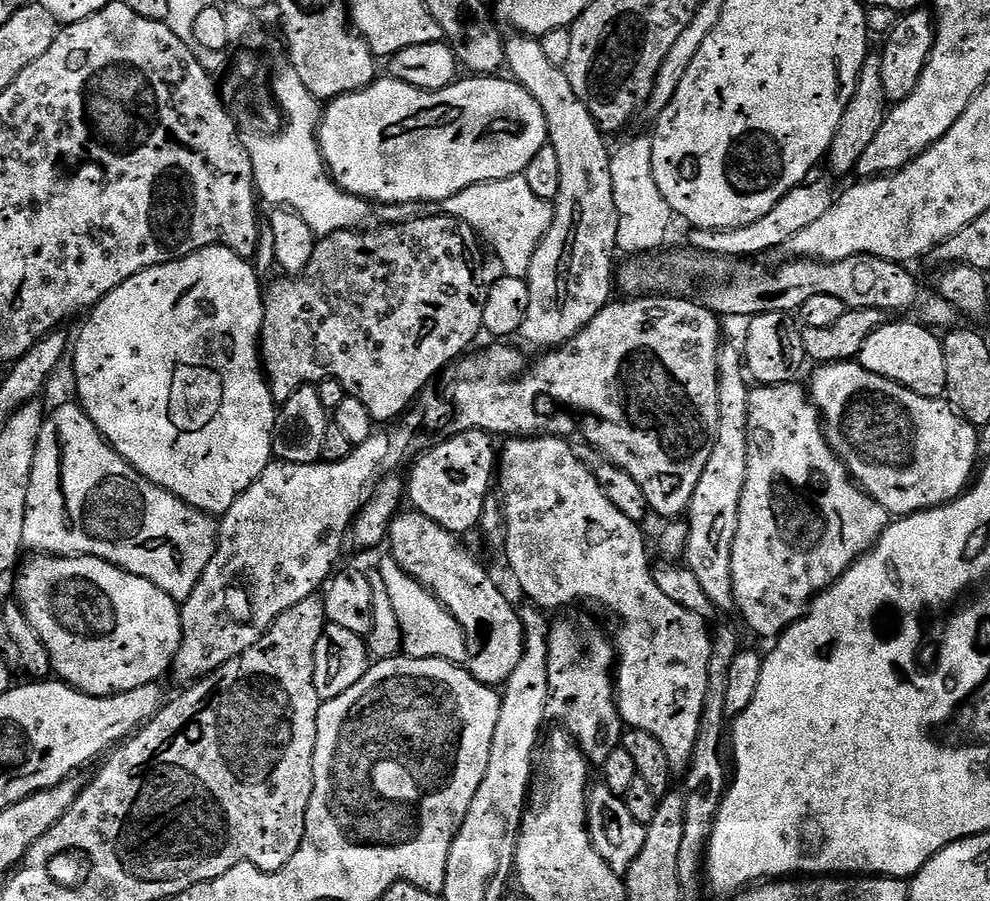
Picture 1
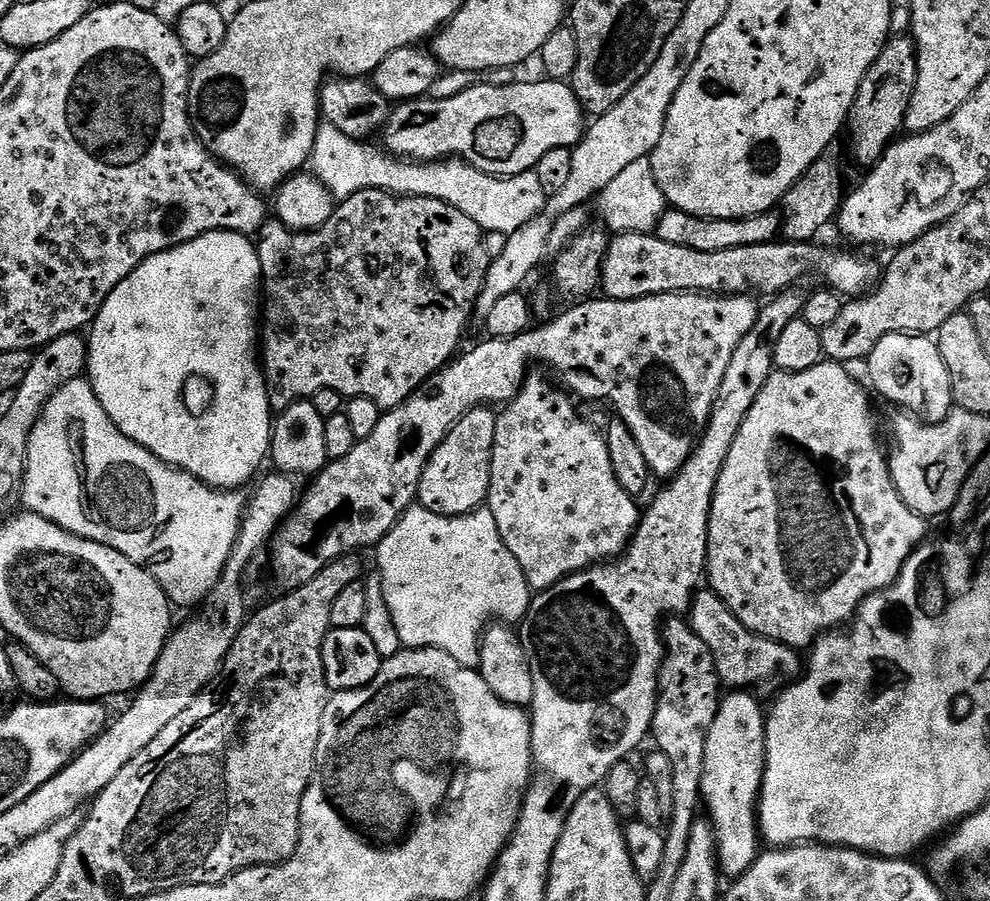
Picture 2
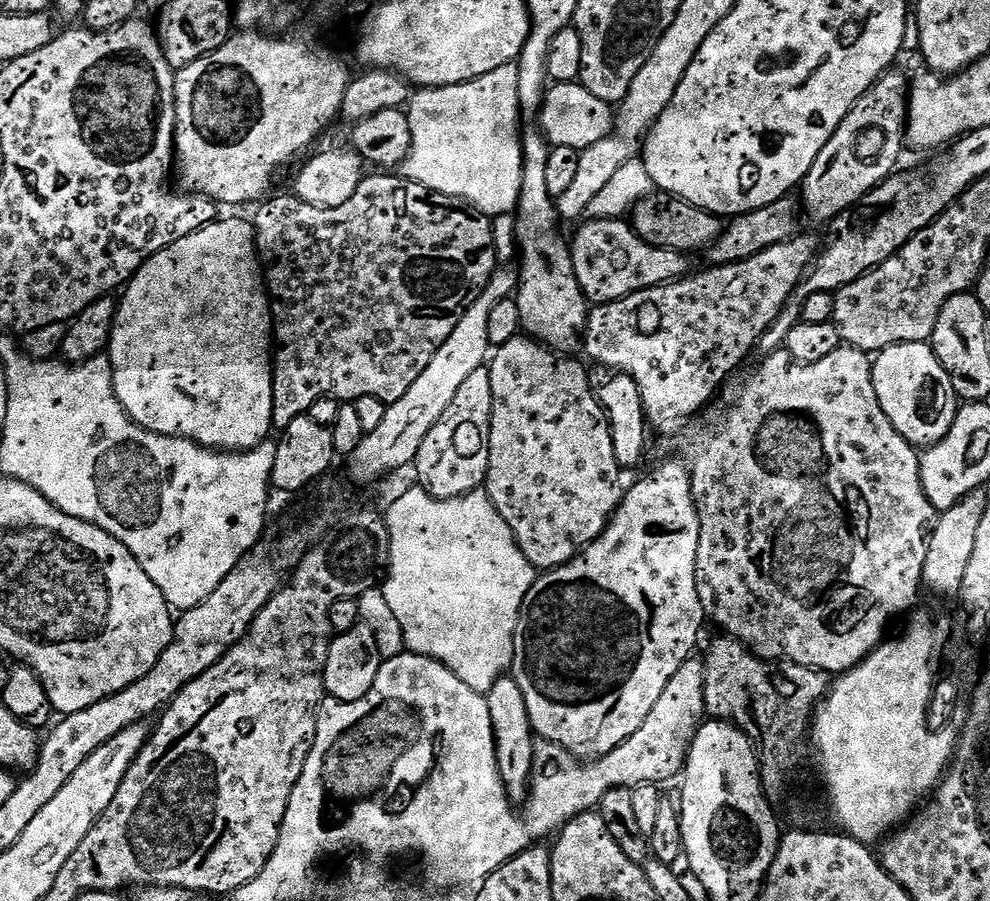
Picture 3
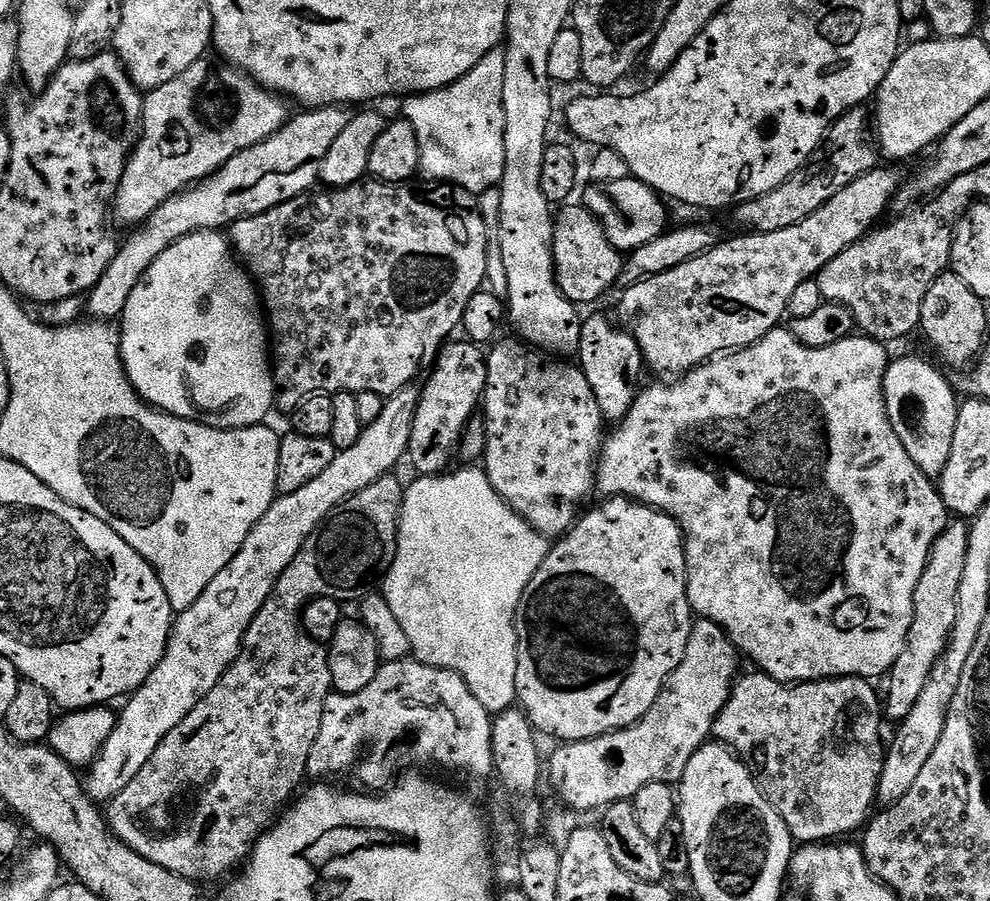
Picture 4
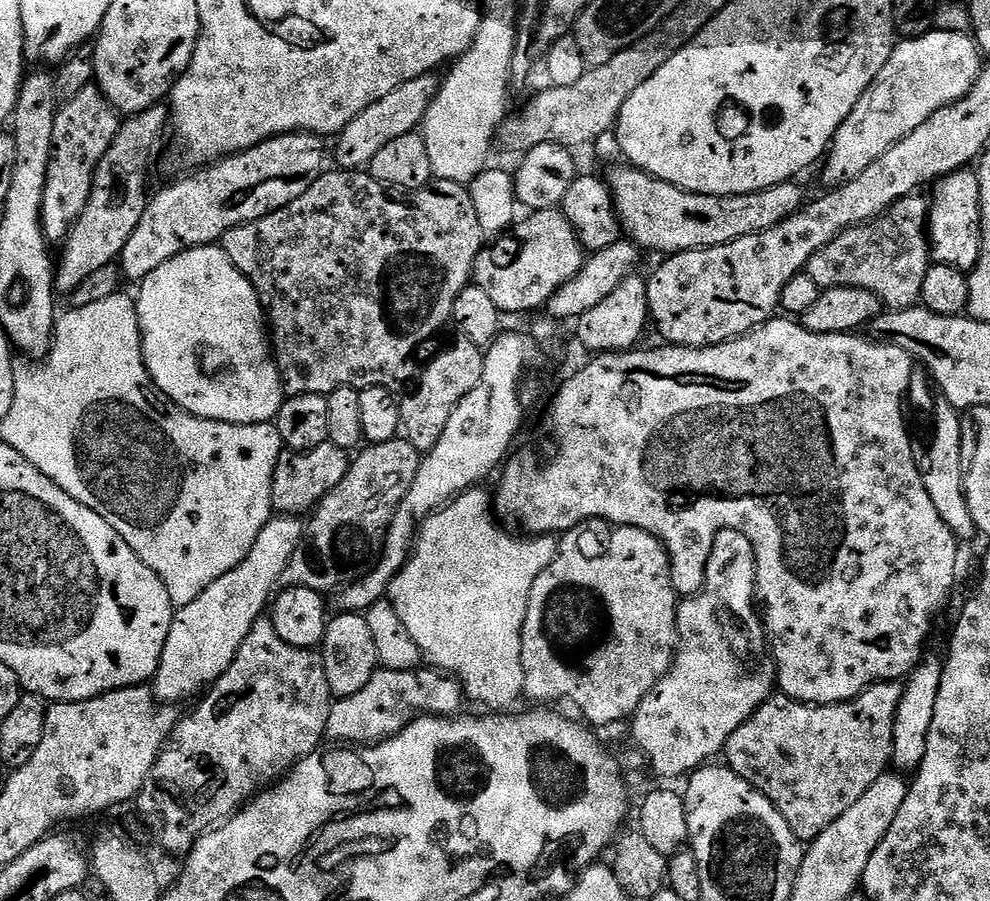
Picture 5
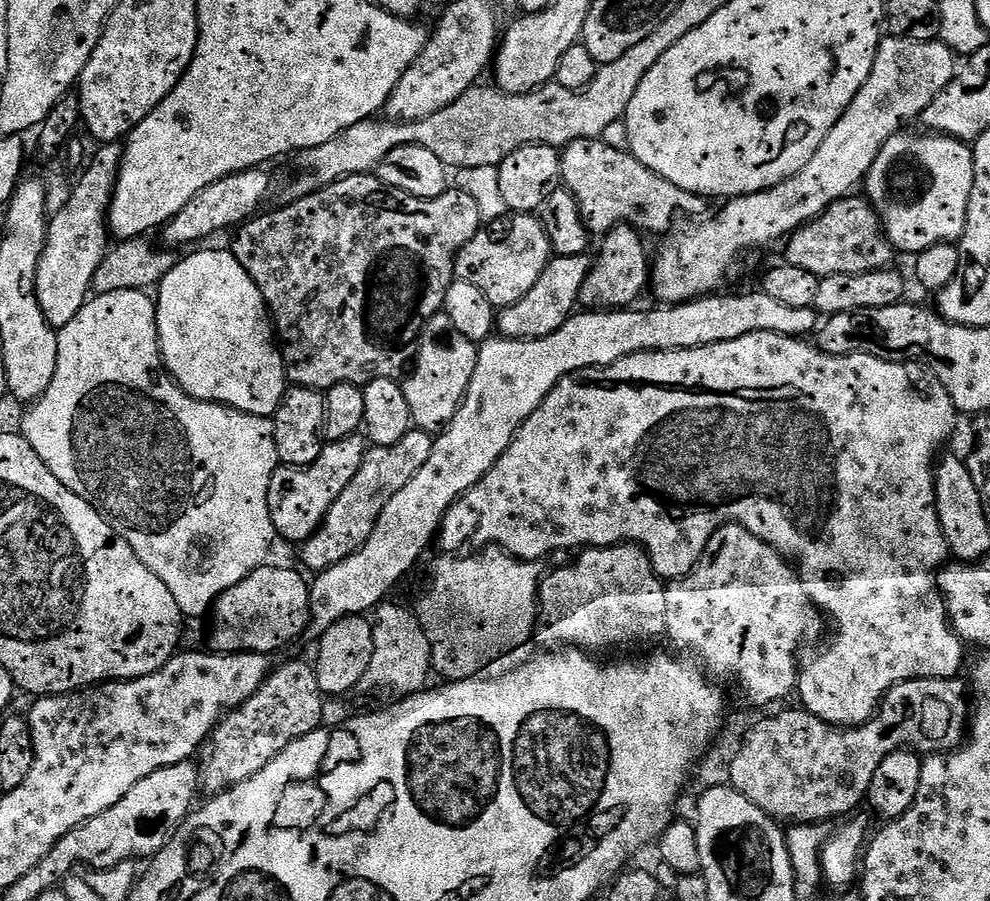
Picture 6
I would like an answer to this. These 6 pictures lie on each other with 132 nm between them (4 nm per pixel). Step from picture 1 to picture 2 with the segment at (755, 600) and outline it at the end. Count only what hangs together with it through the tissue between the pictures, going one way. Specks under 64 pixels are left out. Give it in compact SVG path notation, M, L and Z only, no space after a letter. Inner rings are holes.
M828 358L801 372L773 371L766 386L762 386L762 394L758 394L754 406L750 406L750 414L746 414L746 422L742 422L738 438L734 438L730 446L730 454L720 471L716 493L712 496L712 509L708 515L706 580L712 583L709 584L711 591L720 597L720 601L750 631L797 650L811 649L824 633L847 625L867 596L887 588L900 576L902 566L912 549L925 543L929 535L929 521L912 512L910 506L902 502L892 481L892 472L888 468L886 448L884 452L879 438L876 437L876 420L872 417L868 396L864 393L863 386L844 368L847 367L843 363Z

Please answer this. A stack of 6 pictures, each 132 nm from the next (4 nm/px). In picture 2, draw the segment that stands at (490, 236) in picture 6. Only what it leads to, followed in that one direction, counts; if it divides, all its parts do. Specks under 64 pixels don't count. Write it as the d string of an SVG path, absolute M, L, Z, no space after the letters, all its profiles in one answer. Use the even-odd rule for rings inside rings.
M622 232L613 235L608 242L608 253L600 268L600 284L603 295L610 300L641 300L643 296L657 296L663 292L707 292L709 294L757 294L765 292L771 298L799 285L803 276L817 272L831 291L844 298L856 298L867 293L879 281L882 264L856 252L835 252L832 248L819 248L816 242L773 242L754 246L734 246L732 250L692 250L686 246L674 246L674 242L662 242L659 236L647 232Z

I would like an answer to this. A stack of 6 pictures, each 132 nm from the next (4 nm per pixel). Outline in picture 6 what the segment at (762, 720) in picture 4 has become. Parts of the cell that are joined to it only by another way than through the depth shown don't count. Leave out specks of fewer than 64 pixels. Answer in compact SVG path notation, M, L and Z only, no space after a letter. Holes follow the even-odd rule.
M960 678L903 680L884 695L876 715L856 728L838 728L803 710L769 715L746 734L744 743L737 750L737 756L730 766L731 787L742 794L742 798L754 802L758 810L780 822L788 820L792 824L824 824L839 816L847 817L852 814L847 812L865 803L870 782L874 782L874 774L878 774L878 766L882 766L890 754L901 750L935 754L960 747L966 736L966 721L970 716L970 692L965 681L964 684L962 681Z

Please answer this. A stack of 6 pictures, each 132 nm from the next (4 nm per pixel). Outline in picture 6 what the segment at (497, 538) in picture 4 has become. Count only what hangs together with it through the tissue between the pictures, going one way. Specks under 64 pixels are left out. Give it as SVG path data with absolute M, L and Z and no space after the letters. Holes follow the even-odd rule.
M495 546L479 554L441 557L436 564L436 581L429 601L422 601L419 608L432 643L432 667L444 675L445 681L471 680L495 656L512 652L533 639L538 623L541 565L518 560Z

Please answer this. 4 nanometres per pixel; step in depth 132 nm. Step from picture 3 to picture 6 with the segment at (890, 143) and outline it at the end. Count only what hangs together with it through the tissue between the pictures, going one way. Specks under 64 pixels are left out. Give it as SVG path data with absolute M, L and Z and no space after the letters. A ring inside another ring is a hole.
M601 138L575 140L563 145L560 179L563 187L574 194L580 207L580 217L592 234L608 233L620 224L632 225L644 234L664 234L677 223L676 215L679 212L685 212L688 218L705 215L705 197L682 190L674 186L674 182L666 182L666 178L642 166L642 162L638 162L631 152L608 146Z

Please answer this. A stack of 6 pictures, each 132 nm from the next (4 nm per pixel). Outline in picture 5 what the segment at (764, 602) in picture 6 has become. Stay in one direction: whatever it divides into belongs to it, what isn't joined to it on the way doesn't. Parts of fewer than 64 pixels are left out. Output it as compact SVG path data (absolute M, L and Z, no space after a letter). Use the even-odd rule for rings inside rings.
M723 528L718 534L718 538L714 540L712 553L708 559L708 570L704 575L704 586L696 593L695 596L690 596L681 599L676 605L676 629L680 635L679 641L675 647L676 656L672 659L672 668L663 676L652 689L646 694L646 698L642 698L642 702L635 710L631 717L630 725L632 724L632 736L636 739L636 744L640 748L644 748L644 752L648 755L648 760L652 763L652 768L655 775L659 776L685 776L696 771L701 767L711 756L716 756L725 751L728 747L728 739L730 734L734 734L734 730L738 730L738 726L742 726L742 722L746 722L746 718L750 718L756 712L756 709L773 695L774 692L774 668L766 659L766 633L764 631L764 622L759 611L752 612L748 616L748 621L745 622L744 628L748 632L744 632L740 636L740 640L736 637L736 632L731 628L732 616L728 612L720 612L720 608L716 604L756 604L758 597L756 595L756 555L752 549L752 543L738 530L733 528Z

